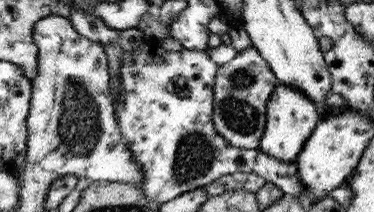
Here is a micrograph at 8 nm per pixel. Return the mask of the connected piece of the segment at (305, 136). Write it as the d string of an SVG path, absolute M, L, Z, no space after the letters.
M278 82L270 101L267 102L266 129L257 148L283 162L295 162L318 123L319 113L315 102L299 88Z

